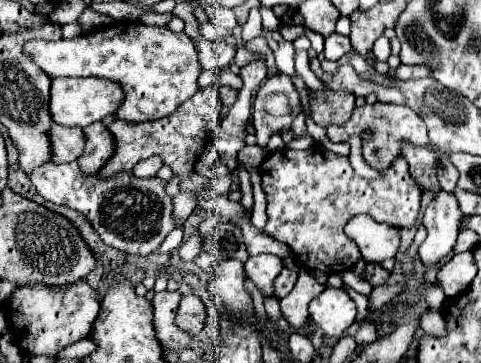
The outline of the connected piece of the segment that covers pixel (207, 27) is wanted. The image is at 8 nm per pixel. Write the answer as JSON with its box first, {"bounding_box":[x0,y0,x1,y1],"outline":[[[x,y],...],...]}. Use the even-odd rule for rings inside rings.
{"bounding_box":[199,22,231,41],"outline":[[[211,22],[201,24],[199,27],[199,32],[204,38],[208,39],[209,41],[227,39],[231,34],[230,31],[219,29],[219,27],[212,25]]]}

